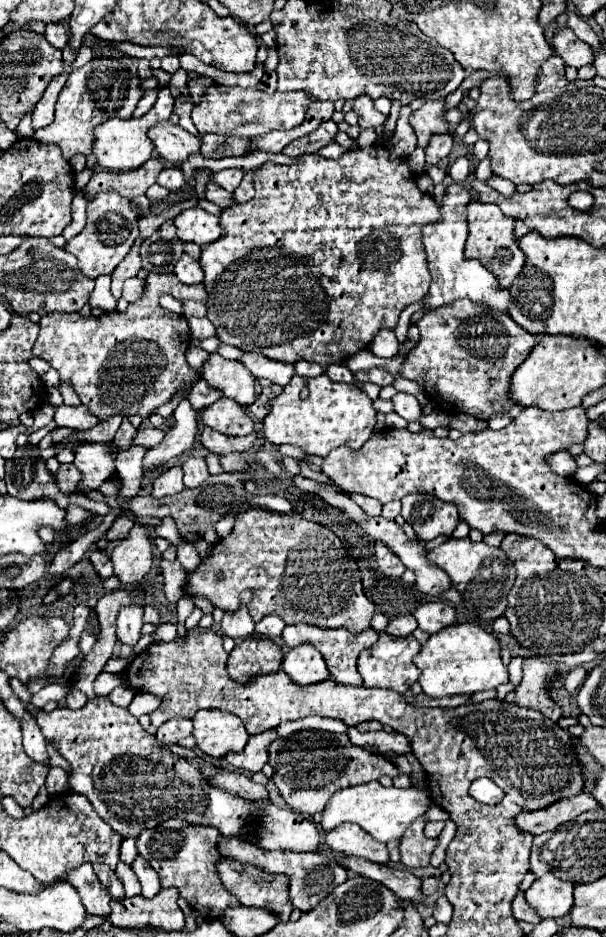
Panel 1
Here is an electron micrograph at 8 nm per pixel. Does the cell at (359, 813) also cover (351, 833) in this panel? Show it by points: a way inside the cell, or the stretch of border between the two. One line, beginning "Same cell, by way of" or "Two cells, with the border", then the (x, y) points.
Two cells, with the border (324, 833), (336, 828), (343, 822), (352, 822), (358, 824), (375, 840), (387, 845)

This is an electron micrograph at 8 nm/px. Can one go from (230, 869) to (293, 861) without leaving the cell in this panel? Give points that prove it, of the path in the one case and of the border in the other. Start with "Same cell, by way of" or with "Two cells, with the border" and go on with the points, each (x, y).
Two cells, with the border (221, 854), (240, 860), (242, 863), (252, 864), (273, 874), (286, 874), (289, 879), (289, 896), (294, 907)

